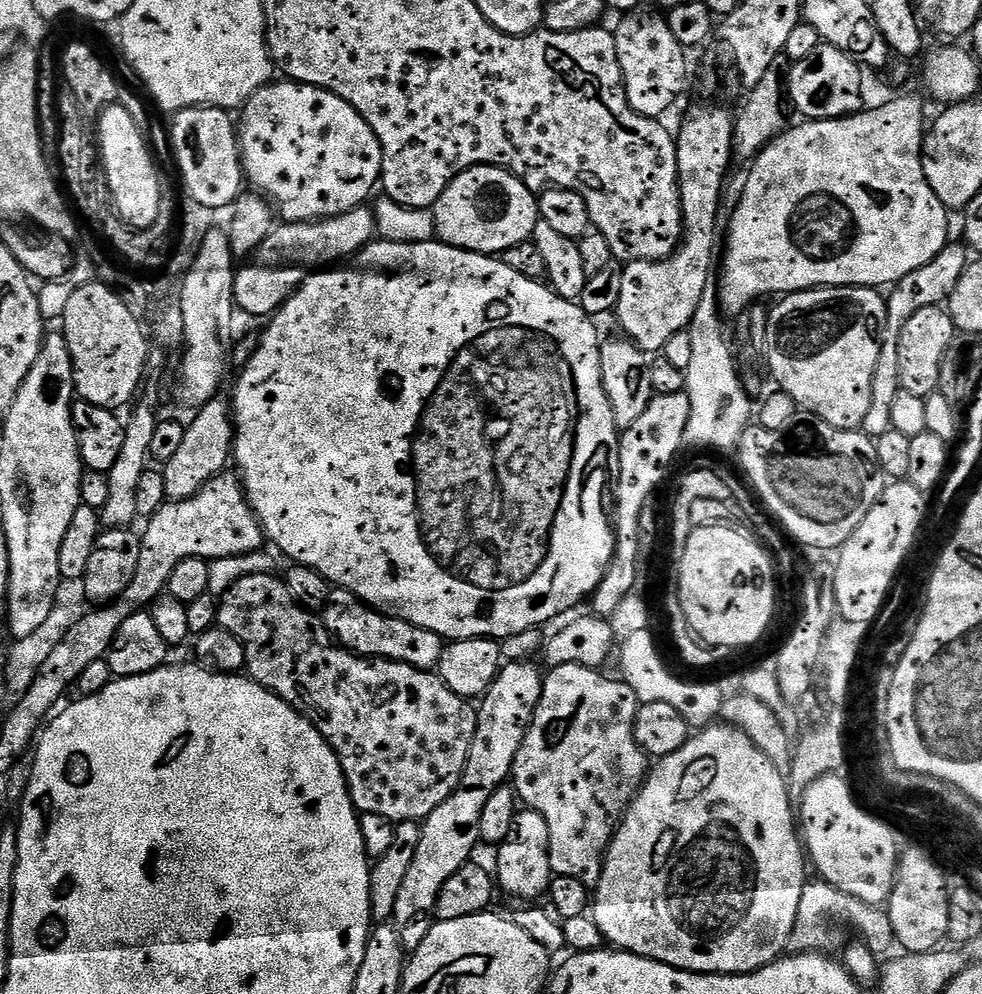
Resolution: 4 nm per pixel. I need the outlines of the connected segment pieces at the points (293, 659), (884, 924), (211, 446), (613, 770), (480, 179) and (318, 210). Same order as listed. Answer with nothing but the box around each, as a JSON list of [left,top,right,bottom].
[[216,570,477,822],[787,884,895,956],[163,399,234,501],[510,664,650,890],[432,164,541,254],[238,78,384,224]]

